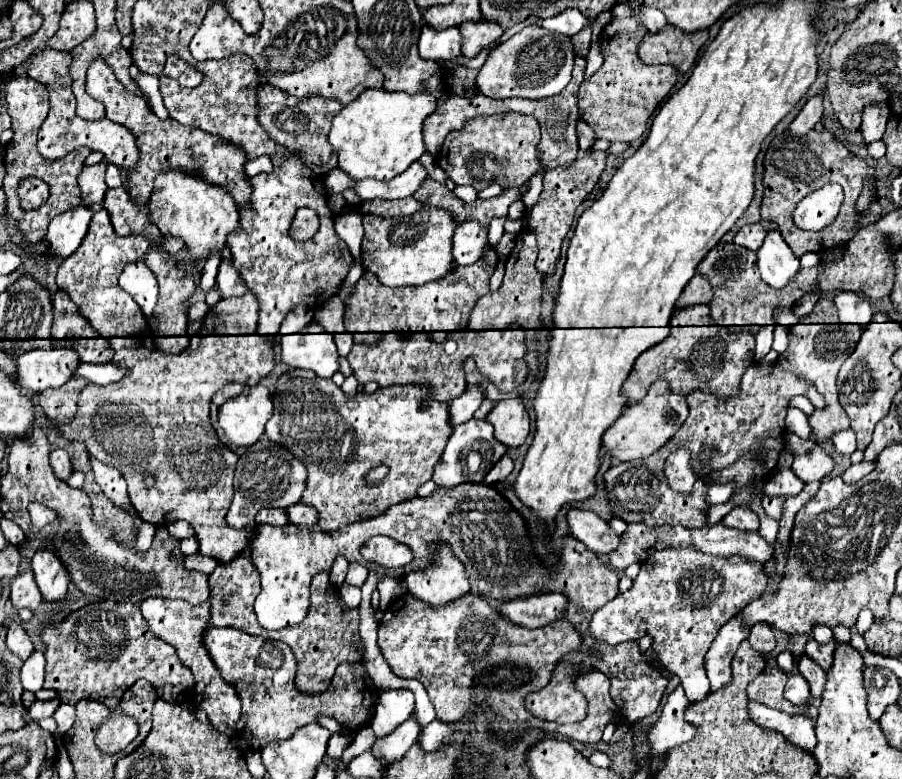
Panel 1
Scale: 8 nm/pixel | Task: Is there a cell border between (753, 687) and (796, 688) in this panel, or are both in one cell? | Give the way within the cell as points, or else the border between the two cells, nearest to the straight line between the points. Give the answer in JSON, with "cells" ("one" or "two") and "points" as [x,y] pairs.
{"cells":"two","points":[[788,675],[787,684],[785,685],[783,691],[784,698],[788,702],[793,703],[794,706],[801,706],[805,703],[809,704]]}

